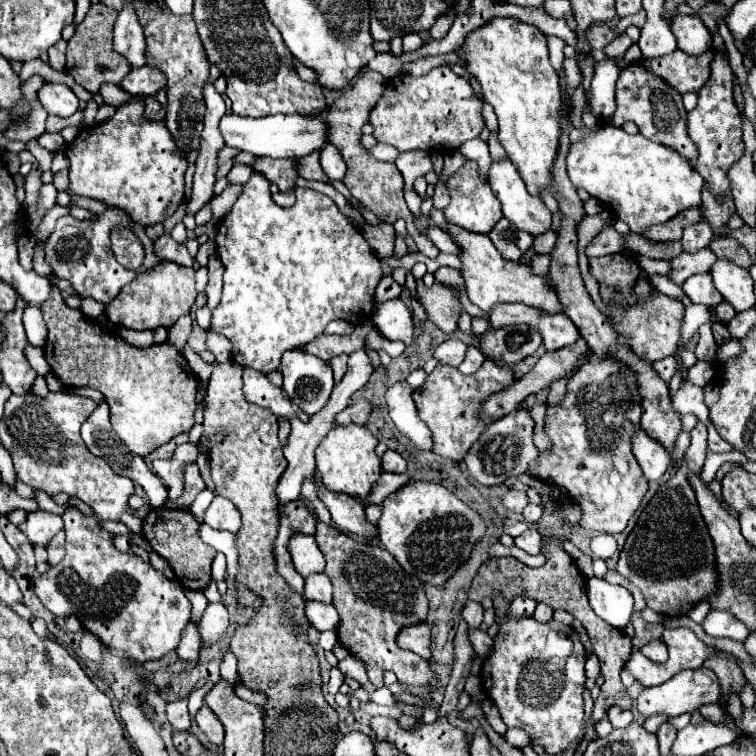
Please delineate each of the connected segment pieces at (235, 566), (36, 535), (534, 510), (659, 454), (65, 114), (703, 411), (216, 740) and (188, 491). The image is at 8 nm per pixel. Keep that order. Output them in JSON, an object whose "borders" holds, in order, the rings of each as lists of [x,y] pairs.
{"borders":[[[[201,523],[199,536],[205,544],[213,546],[217,552],[227,556],[227,574],[237,594],[237,572],[239,572],[239,548],[237,548],[237,534],[229,531],[211,530],[205,523]]],[[[37,510],[37,512],[29,512],[27,520],[23,524],[23,532],[29,538],[31,544],[39,544],[39,546],[47,546],[49,540],[63,528],[63,518],[59,514],[53,512],[45,512],[45,510]]],[[[527,504],[525,510],[521,512],[523,520],[527,520],[529,524],[535,524],[535,522],[541,518],[541,514],[543,514],[543,510],[541,510],[541,506],[537,506],[537,504]]],[[[643,430],[637,432],[637,436],[633,438],[633,454],[637,458],[637,462],[643,468],[643,474],[649,482],[653,480],[661,480],[663,474],[669,470],[671,466],[671,458],[667,456],[663,446],[657,446],[657,442],[653,442]]],[[[47,82],[37,92],[37,98],[49,114],[55,114],[55,116],[61,116],[61,118],[69,118],[79,108],[79,98],[65,84]]],[[[677,350],[675,354],[677,354],[677,370],[683,372],[683,382],[681,382],[681,388],[673,394],[673,406],[677,408],[679,414],[695,412],[695,416],[707,425],[710,419],[709,410],[707,406],[705,406],[705,402],[703,402],[703,400],[705,400],[703,388],[697,388],[697,386],[687,384],[687,370],[685,370],[685,366],[683,366],[681,360],[679,360],[679,350]]],[[[203,706],[199,712],[197,712],[197,716],[195,716],[195,722],[197,722],[197,726],[201,728],[201,732],[207,736],[207,740],[211,742],[211,744],[223,744],[223,726],[221,726],[221,722],[219,722],[219,718],[207,708],[207,706]]],[[[187,464],[183,470],[183,482],[185,482],[185,490],[181,500],[177,502],[167,502],[167,508],[183,508],[185,504],[193,504],[195,496],[205,488],[205,482],[199,474],[199,468],[195,464]]]]}

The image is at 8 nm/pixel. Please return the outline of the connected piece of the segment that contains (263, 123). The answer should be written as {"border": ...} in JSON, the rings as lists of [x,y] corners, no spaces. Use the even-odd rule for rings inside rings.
{"border":[[[225,114],[219,122],[219,130],[225,138],[225,146],[255,156],[269,156],[269,158],[303,158],[305,154],[311,154],[313,150],[323,148],[325,144],[323,118],[301,118],[301,116],[285,116],[285,114],[249,118],[249,116]]]}

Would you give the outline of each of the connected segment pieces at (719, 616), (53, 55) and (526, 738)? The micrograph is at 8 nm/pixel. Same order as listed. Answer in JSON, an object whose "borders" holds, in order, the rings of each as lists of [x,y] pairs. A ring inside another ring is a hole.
{"borders":[[[[711,610],[703,620],[703,630],[709,636],[723,636],[737,642],[743,642],[749,636],[749,628],[727,610]]],[[[61,40],[61,42],[57,42],[55,46],[49,48],[49,64],[51,64],[51,68],[55,68],[55,70],[65,68],[65,46],[67,46],[67,42]]],[[[509,728],[505,732],[505,740],[515,746],[515,748],[525,748],[525,746],[533,746],[533,740],[529,734],[525,734],[523,728]]]]}

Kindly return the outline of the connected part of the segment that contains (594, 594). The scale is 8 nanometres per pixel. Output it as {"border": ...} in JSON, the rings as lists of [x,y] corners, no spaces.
{"border":[[[601,578],[587,580],[591,608],[613,628],[623,630],[633,614],[633,596],[623,586],[613,586]]]}

